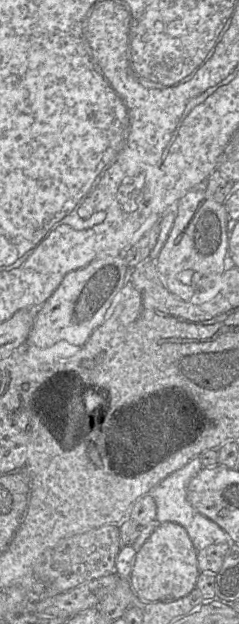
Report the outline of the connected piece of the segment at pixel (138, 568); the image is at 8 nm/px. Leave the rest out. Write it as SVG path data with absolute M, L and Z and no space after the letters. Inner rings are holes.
M173 522L160 524L134 558L129 582L135 595L145 602L173 601L188 595L200 574L197 554L183 526Z

